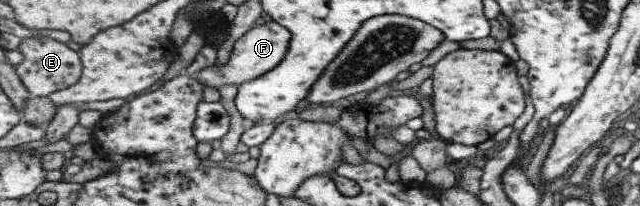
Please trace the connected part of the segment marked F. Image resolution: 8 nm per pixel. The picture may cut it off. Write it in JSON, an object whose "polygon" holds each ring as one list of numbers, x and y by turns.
{"polygon":[[274,20,258,25,234,43,227,62,223,65,214,63,212,66,198,71,195,76,206,87,219,89,224,85,236,85,239,88,249,80,256,80,256,77,277,68,289,51,292,37,290,28,286,28]]}

